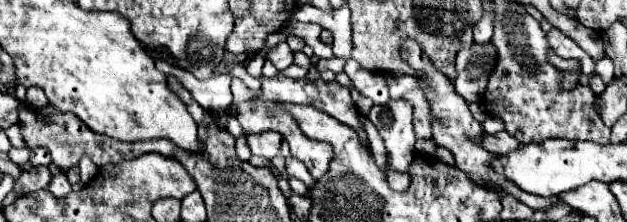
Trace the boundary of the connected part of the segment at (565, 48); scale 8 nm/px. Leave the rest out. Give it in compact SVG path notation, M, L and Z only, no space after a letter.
M551 28L551 30L547 32L547 36L549 36L549 44L551 44L551 48L553 48L553 52L555 52L557 56L579 60L581 66L583 66L583 72L585 72L585 74L595 72L591 56L589 56L585 50L581 50L569 36L565 36L559 28Z

